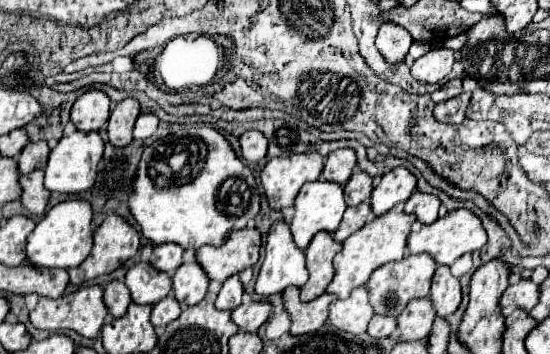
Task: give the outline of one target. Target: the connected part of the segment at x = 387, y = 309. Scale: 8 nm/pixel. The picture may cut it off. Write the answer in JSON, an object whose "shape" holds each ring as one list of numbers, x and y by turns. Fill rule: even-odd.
{"shape":[[414,254,414,256,408,256,408,258,400,260,400,262,388,262,388,264,380,266,368,280,370,302,374,306,374,312,376,314,398,316,412,298,428,296,430,280,432,280,434,270,436,270,436,264,426,254]]}

